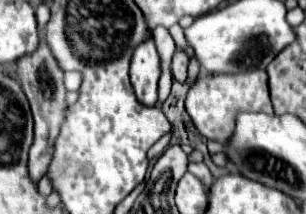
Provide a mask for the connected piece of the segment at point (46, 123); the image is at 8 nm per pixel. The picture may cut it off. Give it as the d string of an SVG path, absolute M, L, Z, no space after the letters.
M40 40L40 46L32 54L16 60L16 78L30 102L34 116L34 144L30 148L28 168L30 176L34 180L40 180L42 174L48 170L48 162L52 160L52 142L56 140L56 134L64 124L64 110L66 110L64 72L60 72L60 66L56 66L56 58L52 58L52 50L48 50L48 44Z

